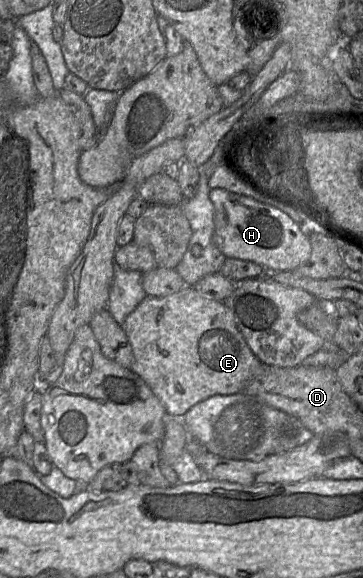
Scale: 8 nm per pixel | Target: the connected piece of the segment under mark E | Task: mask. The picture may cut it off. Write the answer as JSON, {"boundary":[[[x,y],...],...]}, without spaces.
{"boundary":[[[185,286],[180,291],[164,296],[151,297],[147,296],[125,319],[122,325],[124,331],[131,344],[133,353],[133,363],[130,368],[131,371],[139,375],[143,381],[148,385],[153,394],[160,400],[165,408],[166,414],[175,417],[182,417],[191,407],[197,403],[204,401],[215,395],[230,395],[242,392],[247,384],[263,371],[264,365],[251,351],[247,345],[243,335],[236,326],[234,317],[230,309],[224,302],[207,298],[200,294],[194,287]]]}

